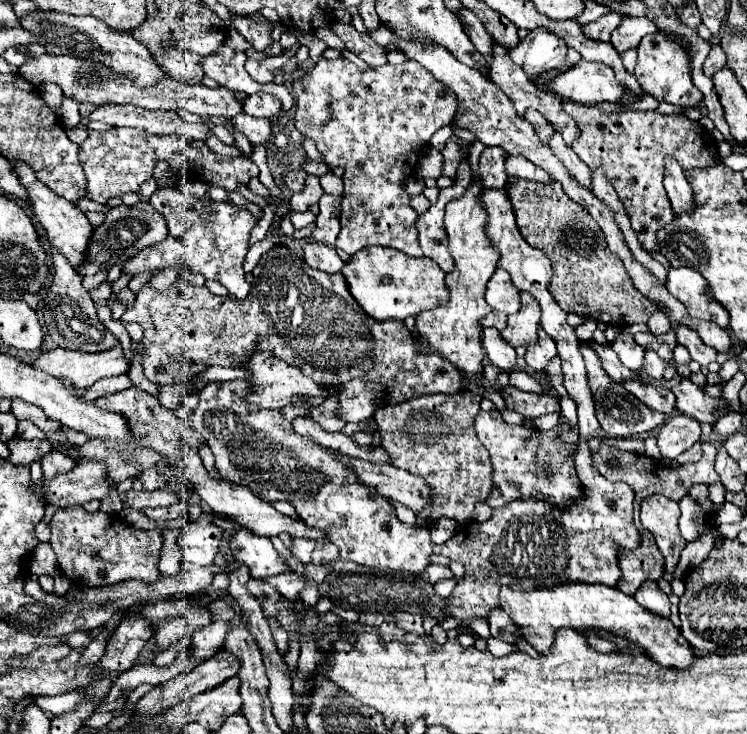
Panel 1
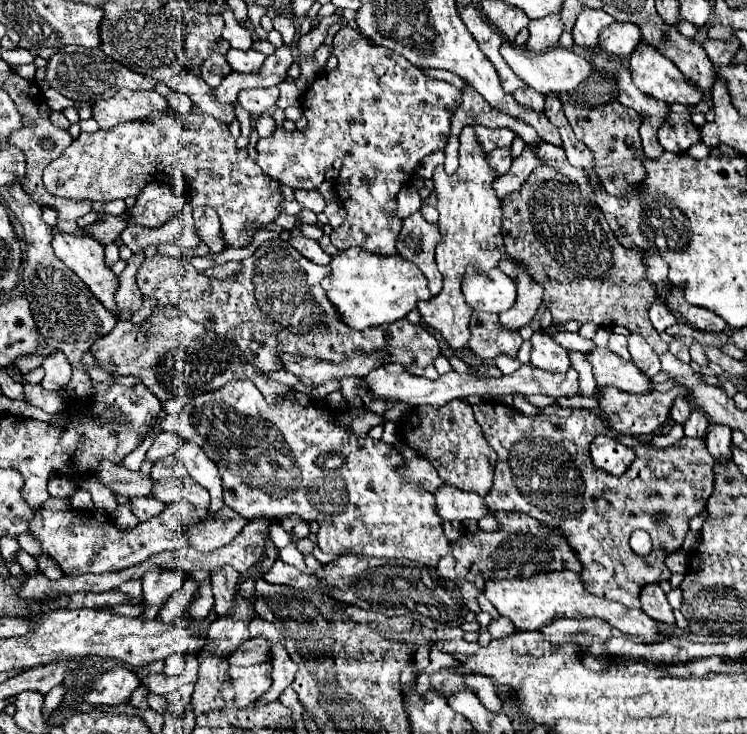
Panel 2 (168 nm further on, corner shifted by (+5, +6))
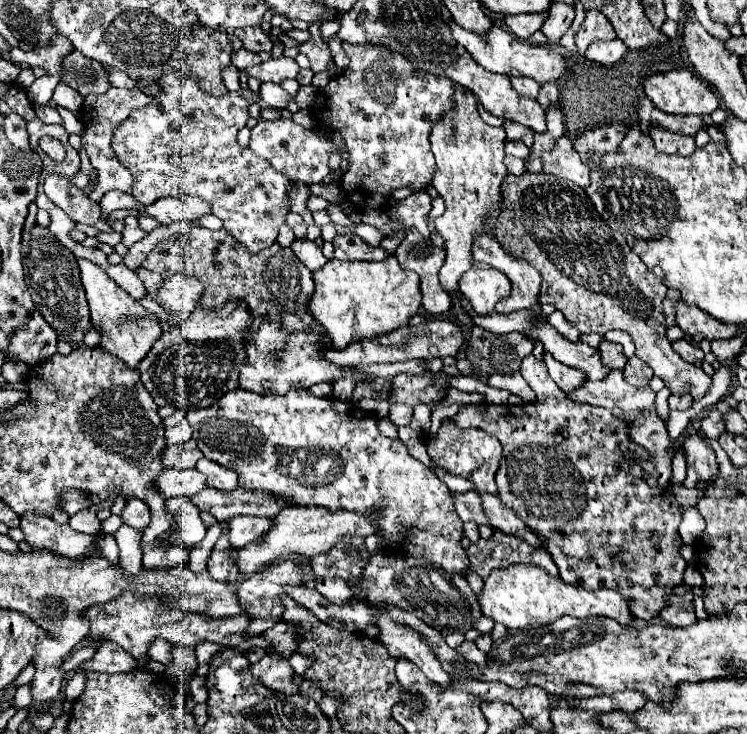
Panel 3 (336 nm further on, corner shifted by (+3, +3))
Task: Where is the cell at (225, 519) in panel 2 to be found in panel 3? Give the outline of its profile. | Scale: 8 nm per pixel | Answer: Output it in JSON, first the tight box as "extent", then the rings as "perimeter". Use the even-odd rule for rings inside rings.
{"extent":[229,517,273,547],"perimeter":[[[233,517],[233,521],[229,521],[229,537],[233,547],[245,547],[259,541],[271,525],[273,523],[267,517]]]}

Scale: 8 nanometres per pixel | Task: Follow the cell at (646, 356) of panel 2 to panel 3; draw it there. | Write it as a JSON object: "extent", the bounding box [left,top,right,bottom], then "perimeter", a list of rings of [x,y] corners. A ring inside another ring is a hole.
{"extent":[623,355,653,387],"perimeter":[[[633,355],[623,369],[623,377],[633,387],[647,387],[653,377],[653,369],[645,365],[645,361],[641,361],[637,355]]]}

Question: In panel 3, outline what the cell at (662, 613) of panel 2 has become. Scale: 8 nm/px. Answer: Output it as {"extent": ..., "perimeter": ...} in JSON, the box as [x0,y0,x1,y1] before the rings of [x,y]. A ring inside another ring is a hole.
{"extent":[659,591,697,627],"perimeter":[[[687,591],[685,595],[677,597],[669,597],[669,605],[665,605],[665,609],[659,613],[659,617],[663,621],[667,621],[673,627],[689,627],[697,621],[695,617],[695,607],[693,607],[693,593]]]}

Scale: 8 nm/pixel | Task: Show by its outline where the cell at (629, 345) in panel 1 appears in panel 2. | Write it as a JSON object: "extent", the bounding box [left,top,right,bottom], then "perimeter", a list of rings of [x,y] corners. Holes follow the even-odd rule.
{"extent":[609,334,629,360],"perimeter":[[[611,334],[609,338],[609,350],[619,354],[623,360],[629,360],[629,350],[627,350],[627,338],[621,336],[621,334]]]}

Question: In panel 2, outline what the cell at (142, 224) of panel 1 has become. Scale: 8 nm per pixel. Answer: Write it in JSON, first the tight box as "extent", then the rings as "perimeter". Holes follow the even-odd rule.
{"extent":[127,182,185,228],"perimeter":[[[153,182],[151,186],[145,186],[143,194],[139,194],[133,208],[127,212],[133,214],[133,224],[141,224],[147,228],[159,228],[163,226],[171,216],[179,214],[185,204],[185,196],[181,192],[175,192],[173,186]]]}

